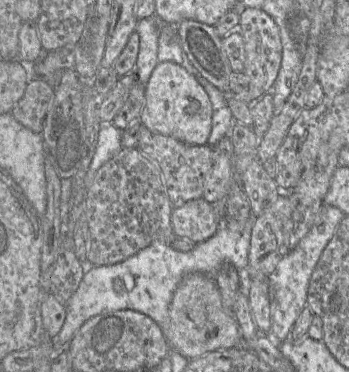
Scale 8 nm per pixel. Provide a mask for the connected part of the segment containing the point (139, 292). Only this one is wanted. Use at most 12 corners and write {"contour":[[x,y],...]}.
{"contour":[[253,219],[188,252],[169,240],[121,263],[87,266],[52,338],[65,350],[92,317],[129,309],[166,336],[182,279],[245,270]]}

